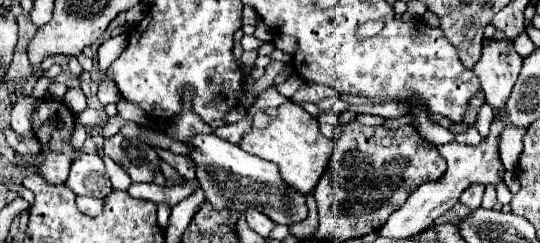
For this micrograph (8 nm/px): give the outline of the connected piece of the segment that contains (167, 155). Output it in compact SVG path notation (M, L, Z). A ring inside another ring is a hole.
M155 148L155 151L159 153L159 157L169 163L173 169L177 169L177 173L189 181L195 181L195 171L193 171L193 161L189 161L189 157L185 155L175 155L171 151L163 151L163 149Z

